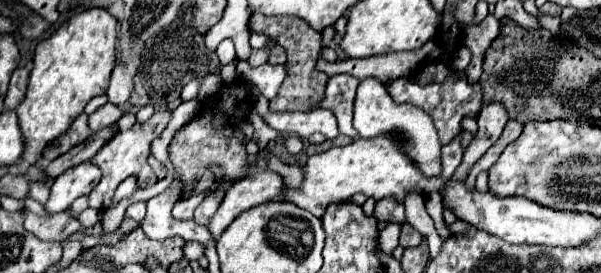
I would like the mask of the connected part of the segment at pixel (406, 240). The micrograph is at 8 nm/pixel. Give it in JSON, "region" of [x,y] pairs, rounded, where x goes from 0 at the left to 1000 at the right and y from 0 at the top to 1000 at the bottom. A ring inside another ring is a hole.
{"region":[[[671,821],[671,842],[667,842],[667,901],[671,908],[687,908],[687,901],[697,901],[704,886],[704,864],[684,828],[684,821]]]}

